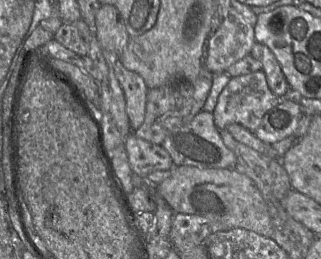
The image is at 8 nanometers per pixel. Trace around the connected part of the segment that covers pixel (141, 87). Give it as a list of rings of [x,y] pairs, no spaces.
[[[119,59],[114,63],[114,73],[125,95],[131,130],[135,131],[144,121],[148,87],[139,74],[126,69]]]

